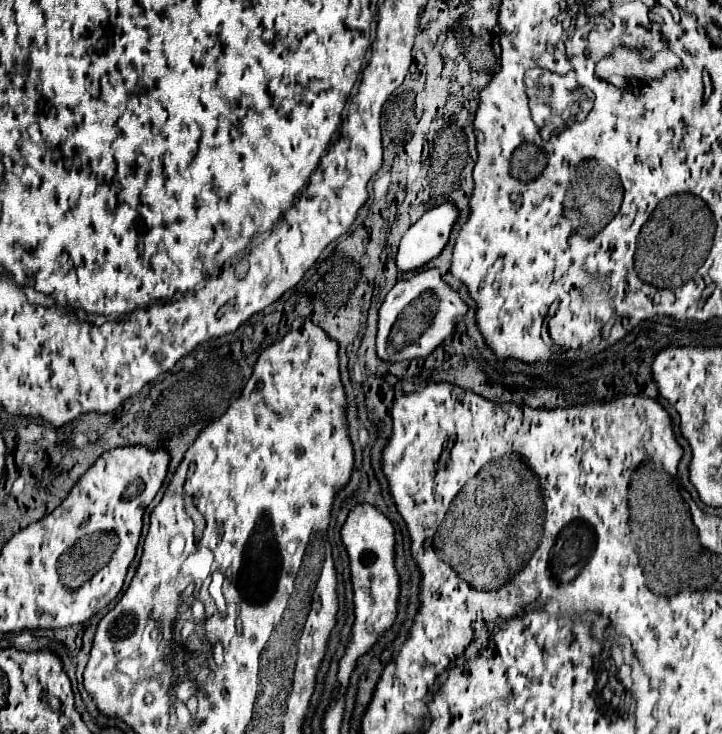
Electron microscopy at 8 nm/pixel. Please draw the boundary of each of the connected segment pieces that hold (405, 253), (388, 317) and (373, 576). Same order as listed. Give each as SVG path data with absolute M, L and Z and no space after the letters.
M444 201L424 213L402 237L396 263L400 271L412 271L438 257L446 247L452 227L460 217L460 209L452 201Z
M436 267L406 275L398 279L380 307L376 353L388 363L426 357L456 333L456 325L466 313L468 305L460 299L460 293L442 279Z
M362 503L358 505L346 519L344 527L342 527L342 541L348 549L350 555L350 569L352 569L352 583L354 583L354 627L352 627L352 639L350 645L346 649L346 655L339 661L339 670L337 673L337 688L342 683L349 682L350 676L356 667L358 657L362 657L366 651L372 651L372 647L376 645L376 641L394 625L396 615L398 615L398 593L400 593L400 575L396 569L396 529L392 525L392 521L382 515L376 507Z

